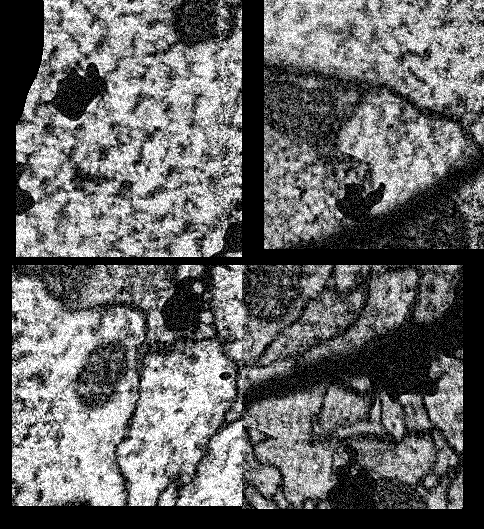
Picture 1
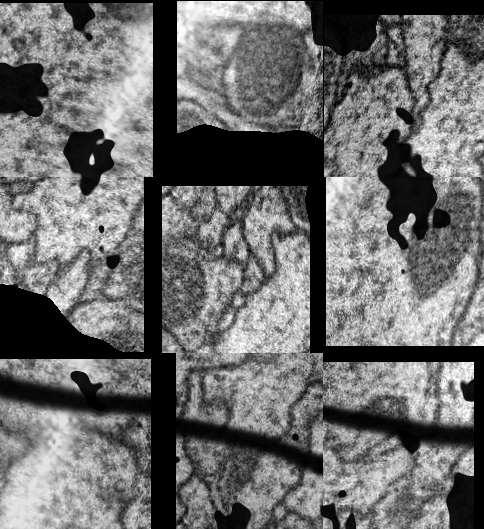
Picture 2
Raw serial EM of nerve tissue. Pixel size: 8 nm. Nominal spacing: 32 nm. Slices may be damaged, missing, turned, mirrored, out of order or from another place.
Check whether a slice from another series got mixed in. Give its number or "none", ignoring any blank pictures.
none

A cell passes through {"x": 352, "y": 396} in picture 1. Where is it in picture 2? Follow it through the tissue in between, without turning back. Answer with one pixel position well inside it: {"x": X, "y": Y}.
{"x": 171, "y": 221}

